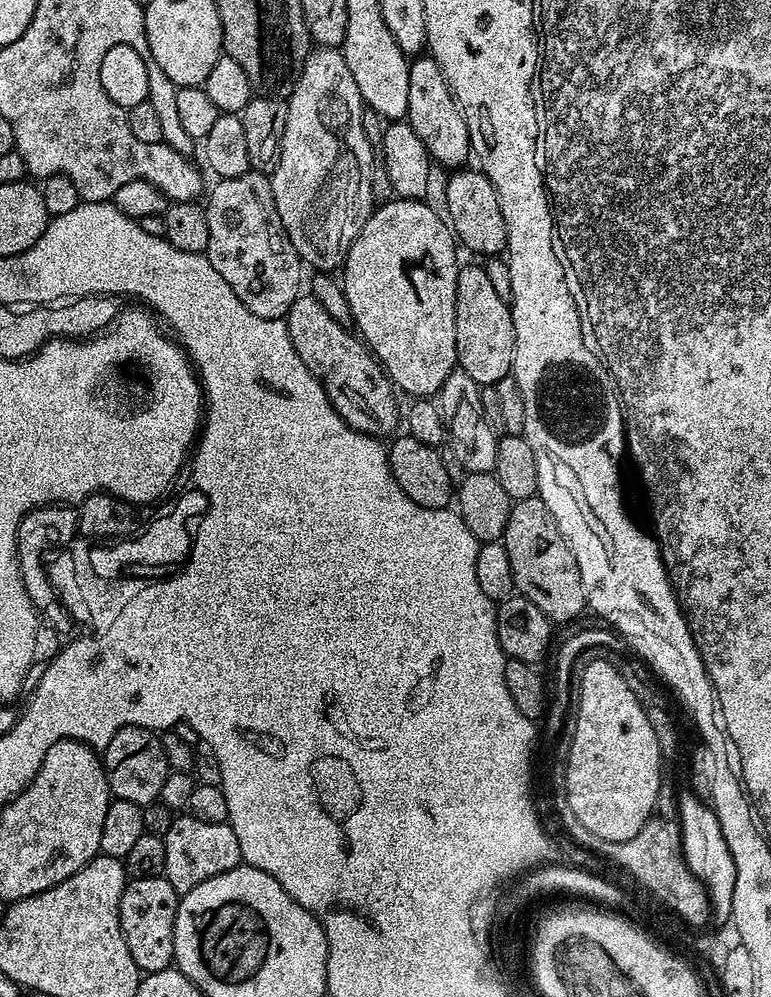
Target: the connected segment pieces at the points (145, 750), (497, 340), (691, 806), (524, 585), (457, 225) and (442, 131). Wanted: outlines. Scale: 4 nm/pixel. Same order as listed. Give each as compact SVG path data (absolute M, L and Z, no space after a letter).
M131 724L118 730L118 734L110 738L110 746L103 748L102 759L108 790L115 799L141 806L155 805L159 801L162 782L166 782L170 769L160 736L153 729Z
M463 265L456 279L456 359L459 371L481 386L494 386L512 371L514 322L509 301L498 296L484 266Z
M689 790L679 793L680 838L684 842L684 857L690 870L704 884L708 892L708 901L712 907L712 920L727 925L732 918L734 902L734 882L738 873L734 866L734 858L730 854L730 846L726 846L726 838L722 838L722 826L715 812L705 801L700 800Z
M539 495L513 503L502 543L506 554L510 554L515 591L534 602L534 606L538 606L553 625L568 624L586 612L578 562L562 530L558 530L558 522L554 522L554 514L546 510L546 502L542 502Z
M456 170L451 173L448 185L444 188L444 200L448 203L447 219L455 239L464 244L481 258L499 257L505 251L508 242L508 231L504 215L498 202L498 194L488 177L479 170Z
M424 54L413 59L408 65L410 74L410 98L408 99L408 114L406 123L422 138L422 146L426 146L428 155L437 165L447 170L456 170L470 160L472 143L468 137L466 118L460 113L460 107L448 88L442 70L436 65L431 55Z

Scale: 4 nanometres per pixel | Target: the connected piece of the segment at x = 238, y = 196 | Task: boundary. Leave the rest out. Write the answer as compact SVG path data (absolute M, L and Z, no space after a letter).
M249 170L238 178L217 179L215 183L212 193L209 194L208 200L206 199L206 211L210 222L210 242L206 253L209 262L214 266L214 270L218 270L218 274L222 274L222 278L226 278L226 286L230 286L234 294L238 294L242 306L246 306L250 314L258 314L258 318L284 320L290 306L302 292L302 261L282 226L282 218L278 218L271 179L263 172Z

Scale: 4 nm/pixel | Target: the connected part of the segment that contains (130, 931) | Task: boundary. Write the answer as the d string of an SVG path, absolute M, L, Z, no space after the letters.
M163 876L154 878L132 878L124 887L120 903L120 925L126 938L126 946L130 946L130 958L140 967L141 973L147 974L173 967L174 954L174 922L178 894L174 886Z

